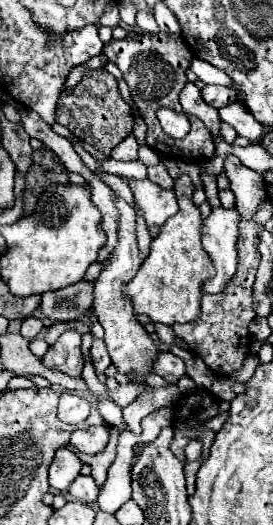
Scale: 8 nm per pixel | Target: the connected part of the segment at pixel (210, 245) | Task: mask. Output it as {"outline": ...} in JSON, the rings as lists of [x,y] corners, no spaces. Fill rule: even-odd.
{"outline":[[[215,208],[203,222],[203,248],[211,256],[217,274],[203,282],[203,294],[219,294],[231,280],[237,268],[237,232],[239,212]]]}

